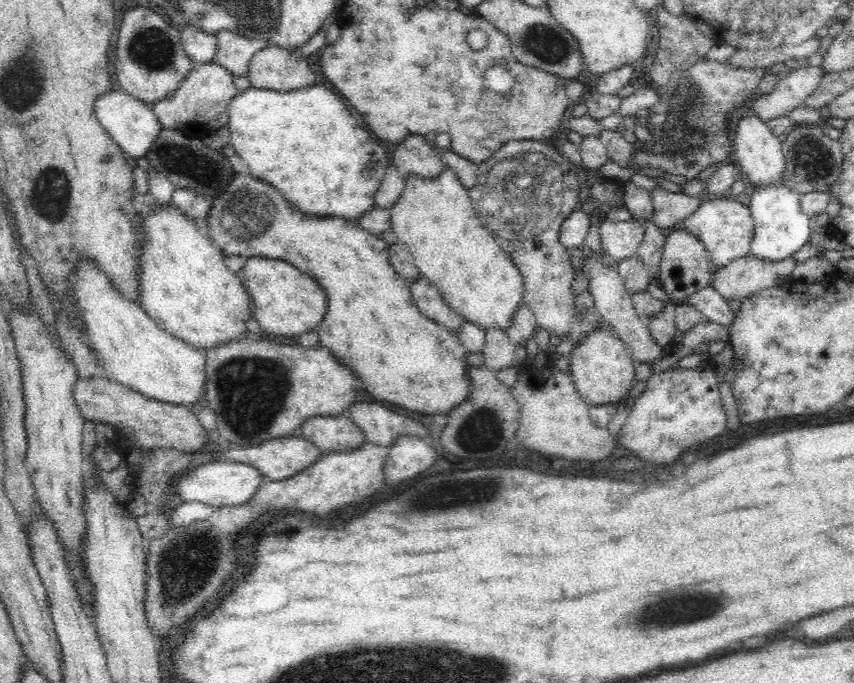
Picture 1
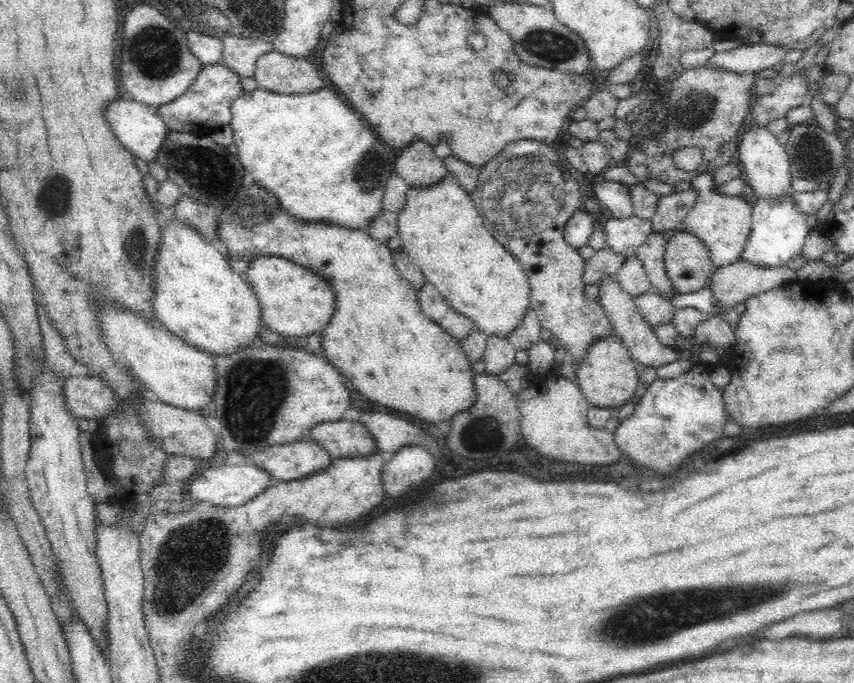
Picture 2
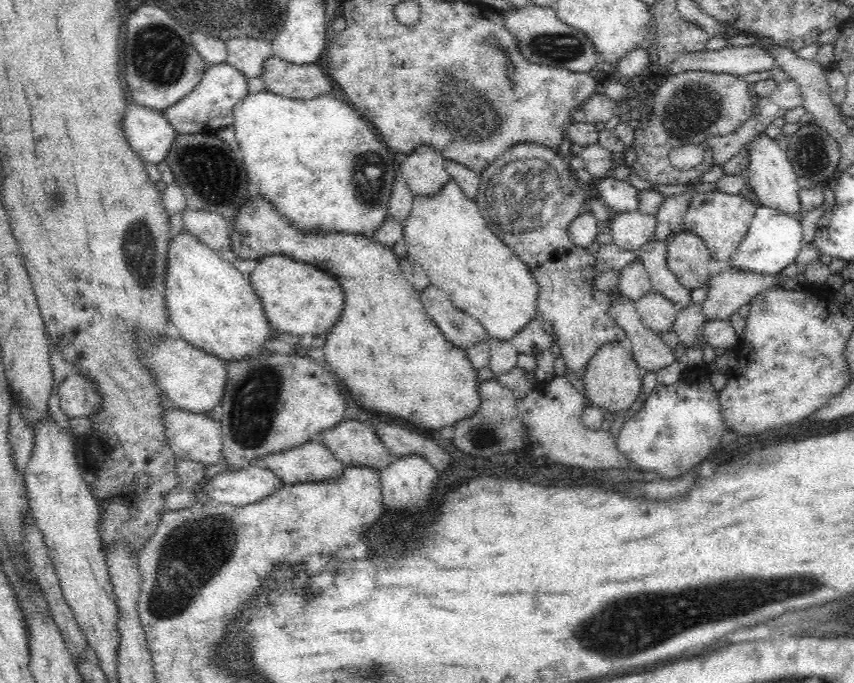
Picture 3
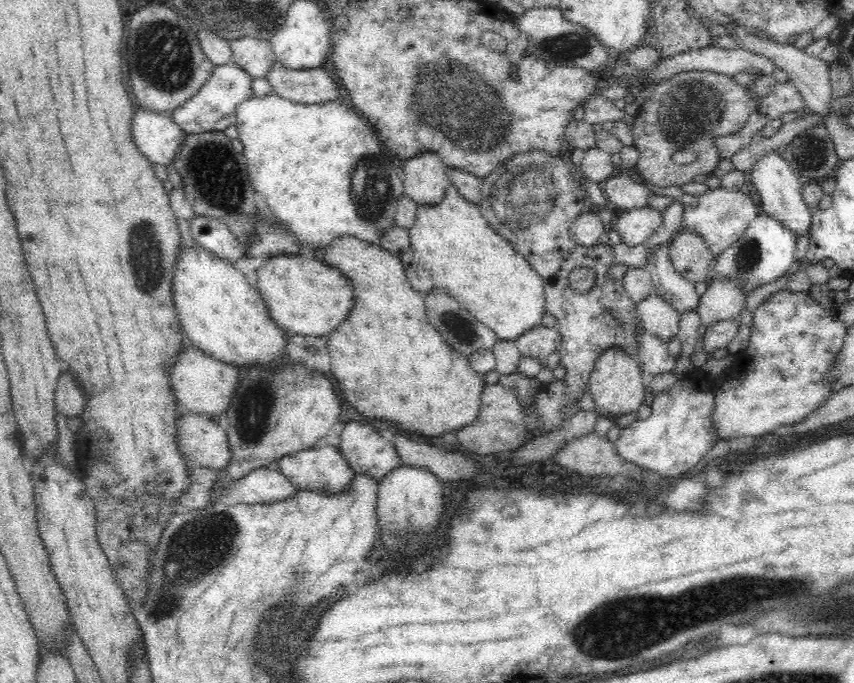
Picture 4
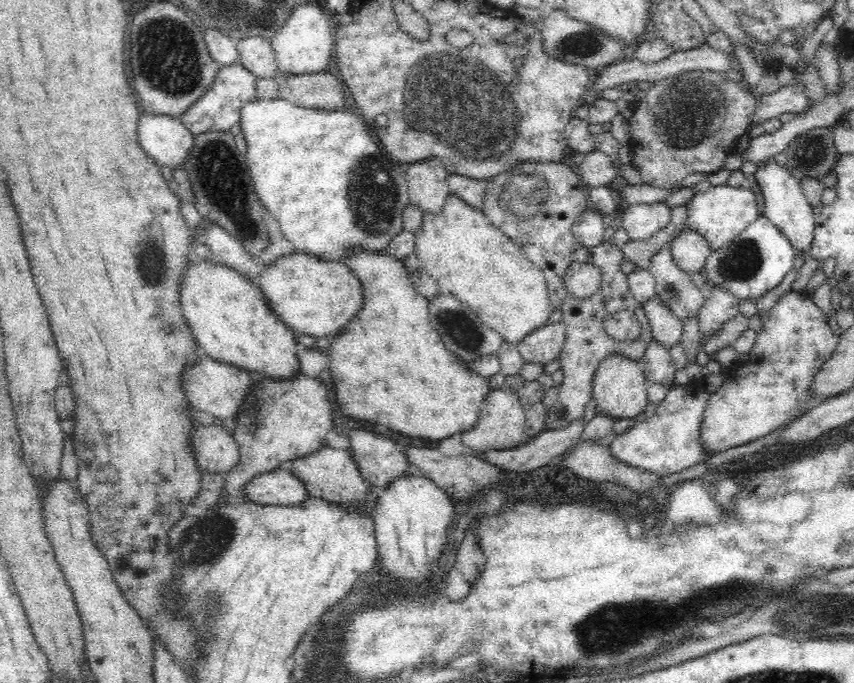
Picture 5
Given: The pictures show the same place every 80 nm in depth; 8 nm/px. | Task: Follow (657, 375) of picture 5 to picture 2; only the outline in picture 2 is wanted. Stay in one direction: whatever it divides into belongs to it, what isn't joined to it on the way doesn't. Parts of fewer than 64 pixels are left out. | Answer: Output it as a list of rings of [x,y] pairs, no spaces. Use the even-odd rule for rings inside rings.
[[[608,276],[598,280],[598,293],[595,298],[602,305],[606,317],[615,330],[614,337],[621,340],[624,346],[627,346],[631,352],[631,357],[639,367],[653,366],[657,369],[659,366],[674,362],[682,357],[682,354],[674,352],[672,347],[664,346],[658,341],[651,325],[644,321],[642,315],[638,312],[634,299],[627,292],[624,292],[615,277]]]

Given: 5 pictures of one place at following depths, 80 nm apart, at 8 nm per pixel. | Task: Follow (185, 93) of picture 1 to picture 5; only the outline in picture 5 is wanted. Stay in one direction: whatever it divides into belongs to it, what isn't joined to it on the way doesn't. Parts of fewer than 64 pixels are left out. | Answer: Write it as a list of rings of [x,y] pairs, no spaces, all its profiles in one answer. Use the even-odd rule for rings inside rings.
[[[240,62],[220,67],[208,90],[196,98],[196,102],[186,112],[182,112],[178,120],[182,121],[193,135],[208,131],[230,131],[230,128],[240,120],[240,106],[256,99],[256,80],[257,78]]]

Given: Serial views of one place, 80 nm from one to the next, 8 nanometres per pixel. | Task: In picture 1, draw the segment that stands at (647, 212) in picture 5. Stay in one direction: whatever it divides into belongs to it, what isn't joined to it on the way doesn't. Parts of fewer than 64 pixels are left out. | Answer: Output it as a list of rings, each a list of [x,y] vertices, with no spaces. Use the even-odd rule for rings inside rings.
[[[636,219],[628,222],[602,222],[600,250],[616,262],[634,256],[644,232]]]

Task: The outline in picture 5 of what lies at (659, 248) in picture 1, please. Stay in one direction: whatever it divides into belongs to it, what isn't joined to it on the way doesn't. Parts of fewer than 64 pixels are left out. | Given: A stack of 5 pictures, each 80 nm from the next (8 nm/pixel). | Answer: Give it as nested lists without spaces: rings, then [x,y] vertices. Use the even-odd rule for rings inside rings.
[[[669,245],[652,255],[647,268],[655,280],[655,293],[681,321],[688,316],[697,316],[704,304],[704,294],[672,260]]]

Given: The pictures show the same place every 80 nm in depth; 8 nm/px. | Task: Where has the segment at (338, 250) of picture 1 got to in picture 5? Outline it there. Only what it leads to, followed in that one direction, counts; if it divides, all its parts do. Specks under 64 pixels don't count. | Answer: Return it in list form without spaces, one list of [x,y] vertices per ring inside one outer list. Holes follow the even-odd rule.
[[[356,246],[356,248],[352,248],[350,254],[346,254],[346,258],[344,258],[343,262],[344,265],[348,266],[348,269],[356,275],[358,281],[360,281],[360,287],[362,287],[362,308],[354,314],[354,318],[352,318],[346,326],[342,326],[336,334],[331,336],[331,344],[327,354],[330,359],[328,369],[331,371],[333,378],[333,381],[330,383],[331,389],[333,390],[332,396],[336,408],[340,408],[337,410],[338,414],[344,417],[350,417],[350,419],[364,420],[364,422],[370,424],[381,424],[382,428],[386,427],[394,431],[394,433],[403,434],[405,437],[410,436],[410,438],[428,438],[428,440],[442,441],[453,434],[462,434],[465,431],[471,430],[478,423],[480,404],[482,404],[484,396],[490,392],[488,380],[478,373],[474,373],[473,370],[470,370],[467,361],[464,361],[463,358],[454,354],[443,343],[438,331],[429,321],[428,299],[413,287],[411,274],[408,273],[402,261],[385,252],[376,250],[370,252],[369,250],[364,250],[361,246]]]

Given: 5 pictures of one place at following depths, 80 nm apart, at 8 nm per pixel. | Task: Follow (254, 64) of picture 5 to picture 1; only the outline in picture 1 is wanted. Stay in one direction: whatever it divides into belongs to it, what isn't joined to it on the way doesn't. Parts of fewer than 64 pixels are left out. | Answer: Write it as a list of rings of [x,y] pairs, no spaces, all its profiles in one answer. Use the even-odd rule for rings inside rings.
[[[221,30],[215,35],[216,54],[212,62],[220,64],[234,76],[246,77],[252,54],[269,45],[267,40],[250,39],[229,30]]]

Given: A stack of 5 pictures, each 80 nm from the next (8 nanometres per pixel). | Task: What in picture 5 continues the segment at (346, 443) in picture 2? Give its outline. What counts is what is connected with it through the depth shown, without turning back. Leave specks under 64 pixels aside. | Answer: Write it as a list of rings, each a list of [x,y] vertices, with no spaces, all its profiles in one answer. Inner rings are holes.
[[[353,426],[346,437],[350,441],[348,450],[362,479],[373,489],[384,489],[398,476],[414,471],[401,446],[375,430]]]

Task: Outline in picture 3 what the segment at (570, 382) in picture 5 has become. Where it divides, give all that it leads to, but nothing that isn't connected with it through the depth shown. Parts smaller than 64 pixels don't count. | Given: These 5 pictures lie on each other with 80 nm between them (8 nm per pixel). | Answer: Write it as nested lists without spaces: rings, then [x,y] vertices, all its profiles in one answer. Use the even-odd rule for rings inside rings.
[[[564,226],[564,240],[558,240],[558,246],[548,246],[548,250],[528,250],[532,246],[509,247],[526,264],[532,279],[538,285],[537,316],[542,321],[550,322],[553,327],[565,365],[582,375],[588,360],[602,344],[622,340],[626,338],[626,333],[608,314],[612,300],[610,293],[592,289],[592,282],[595,280],[592,266],[596,255],[590,254],[585,247],[572,244],[566,238],[566,228],[568,226]]]

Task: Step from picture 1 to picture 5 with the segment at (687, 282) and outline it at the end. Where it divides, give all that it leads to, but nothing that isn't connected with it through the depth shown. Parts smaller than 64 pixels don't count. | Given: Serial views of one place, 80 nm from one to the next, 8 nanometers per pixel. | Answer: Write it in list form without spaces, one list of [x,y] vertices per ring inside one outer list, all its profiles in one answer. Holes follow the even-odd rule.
[[[684,229],[669,244],[672,260],[684,273],[702,273],[706,259],[711,253],[708,241],[698,232]]]

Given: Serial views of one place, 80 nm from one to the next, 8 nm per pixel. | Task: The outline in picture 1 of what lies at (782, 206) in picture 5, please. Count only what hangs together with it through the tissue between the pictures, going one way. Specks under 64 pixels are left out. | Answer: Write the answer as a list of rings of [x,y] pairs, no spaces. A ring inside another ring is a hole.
[[[748,104],[748,111],[742,116],[734,130],[734,142],[732,156],[734,162],[738,163],[742,173],[752,180],[755,186],[762,184],[774,184],[776,180],[786,182],[782,176],[784,170],[785,156],[782,152],[781,142],[778,137],[771,133],[770,127]]]

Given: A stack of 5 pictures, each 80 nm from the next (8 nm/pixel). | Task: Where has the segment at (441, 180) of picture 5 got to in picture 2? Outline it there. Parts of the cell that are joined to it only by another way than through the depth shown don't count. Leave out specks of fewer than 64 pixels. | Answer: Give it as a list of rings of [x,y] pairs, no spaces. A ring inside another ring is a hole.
[[[412,140],[410,146],[404,146],[400,154],[396,156],[395,164],[394,173],[412,186],[430,186],[436,184],[447,173],[447,166],[443,159],[436,156],[433,147],[423,140]]]

